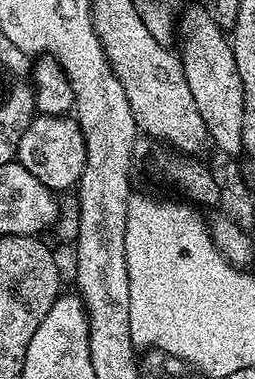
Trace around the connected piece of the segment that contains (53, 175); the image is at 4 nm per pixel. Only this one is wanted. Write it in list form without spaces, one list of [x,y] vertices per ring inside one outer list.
[[[37,114],[26,133],[22,133],[16,159],[53,193],[68,191],[71,187],[73,190],[79,184],[82,169],[86,165],[86,141],[82,137],[82,129],[75,118]]]

